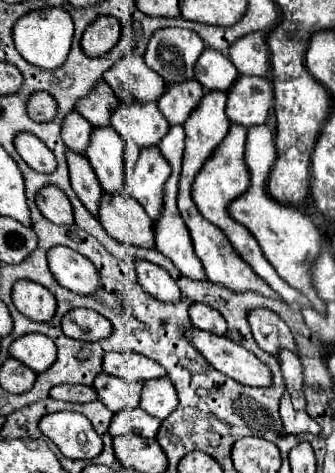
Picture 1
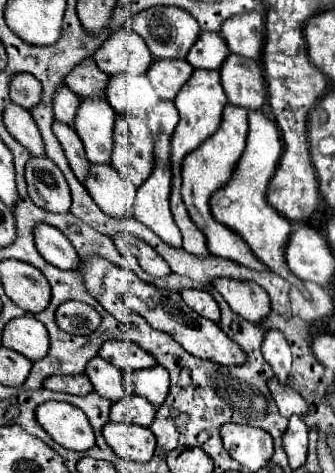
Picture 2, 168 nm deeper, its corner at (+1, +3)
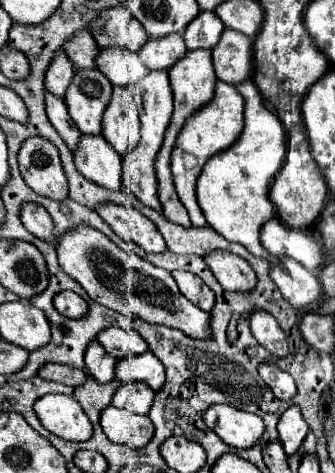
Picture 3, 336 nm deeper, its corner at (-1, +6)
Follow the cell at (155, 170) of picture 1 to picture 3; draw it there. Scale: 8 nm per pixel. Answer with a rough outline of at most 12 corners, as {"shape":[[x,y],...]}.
{"shape":[[114,88],[102,136],[124,158],[140,138],[128,88]]}

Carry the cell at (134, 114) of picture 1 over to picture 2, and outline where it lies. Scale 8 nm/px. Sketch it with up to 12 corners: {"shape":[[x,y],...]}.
{"shape":[[110,77],[106,99],[116,113],[144,113],[160,101],[148,77]]}

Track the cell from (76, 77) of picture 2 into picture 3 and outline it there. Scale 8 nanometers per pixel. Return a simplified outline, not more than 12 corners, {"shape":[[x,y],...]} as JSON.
{"shape":[[88,30],[64,44],[76,70],[96,68],[98,46]]}

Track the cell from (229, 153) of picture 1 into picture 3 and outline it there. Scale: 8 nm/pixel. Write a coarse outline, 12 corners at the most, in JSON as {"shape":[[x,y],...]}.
{"shape":[[216,82],[172,154],[176,192],[194,226],[198,174],[244,126],[242,94]]}

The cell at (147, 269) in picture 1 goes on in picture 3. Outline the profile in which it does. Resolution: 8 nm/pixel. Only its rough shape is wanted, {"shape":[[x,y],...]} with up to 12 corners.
{"shape":[[104,204],[96,212],[122,240],[146,254],[168,250],[138,210]]}

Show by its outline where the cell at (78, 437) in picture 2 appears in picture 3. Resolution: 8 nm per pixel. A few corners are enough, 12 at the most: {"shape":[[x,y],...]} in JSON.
{"shape":[[66,394],[34,402],[42,426],[72,442],[92,438],[82,406]]}

